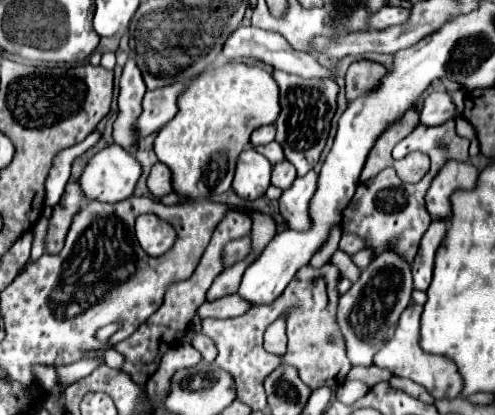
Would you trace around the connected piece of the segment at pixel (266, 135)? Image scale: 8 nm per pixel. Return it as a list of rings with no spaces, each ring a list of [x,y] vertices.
[[[269,124],[269,126],[261,126],[257,128],[253,134],[251,134],[251,144],[257,148],[257,146],[263,146],[263,144],[269,144],[275,140],[275,126]]]

